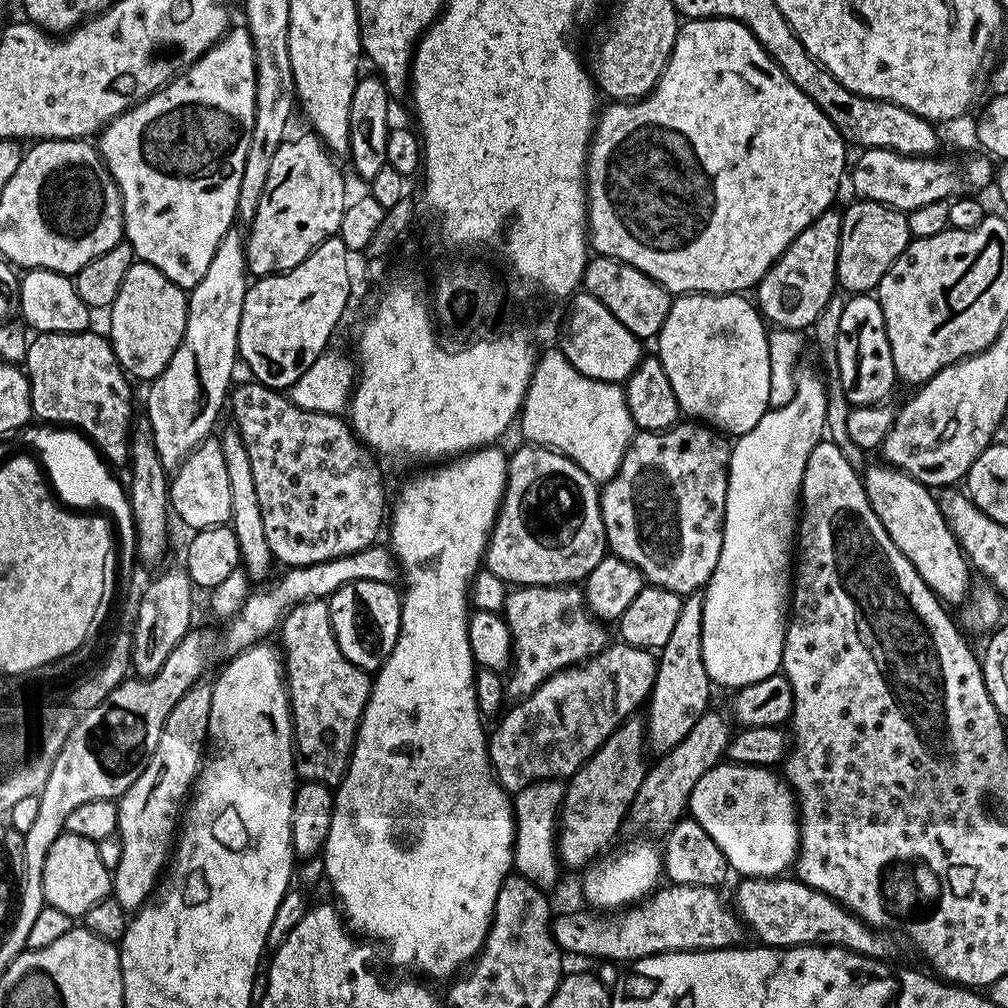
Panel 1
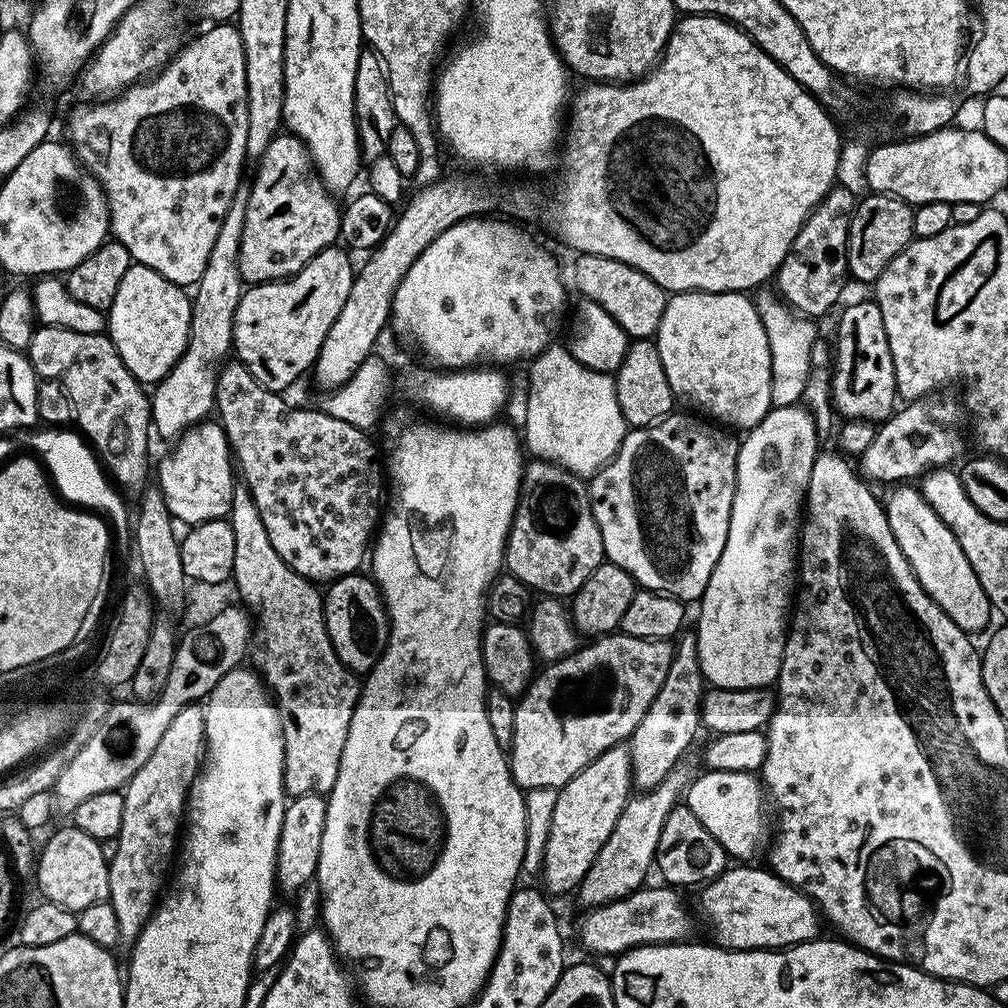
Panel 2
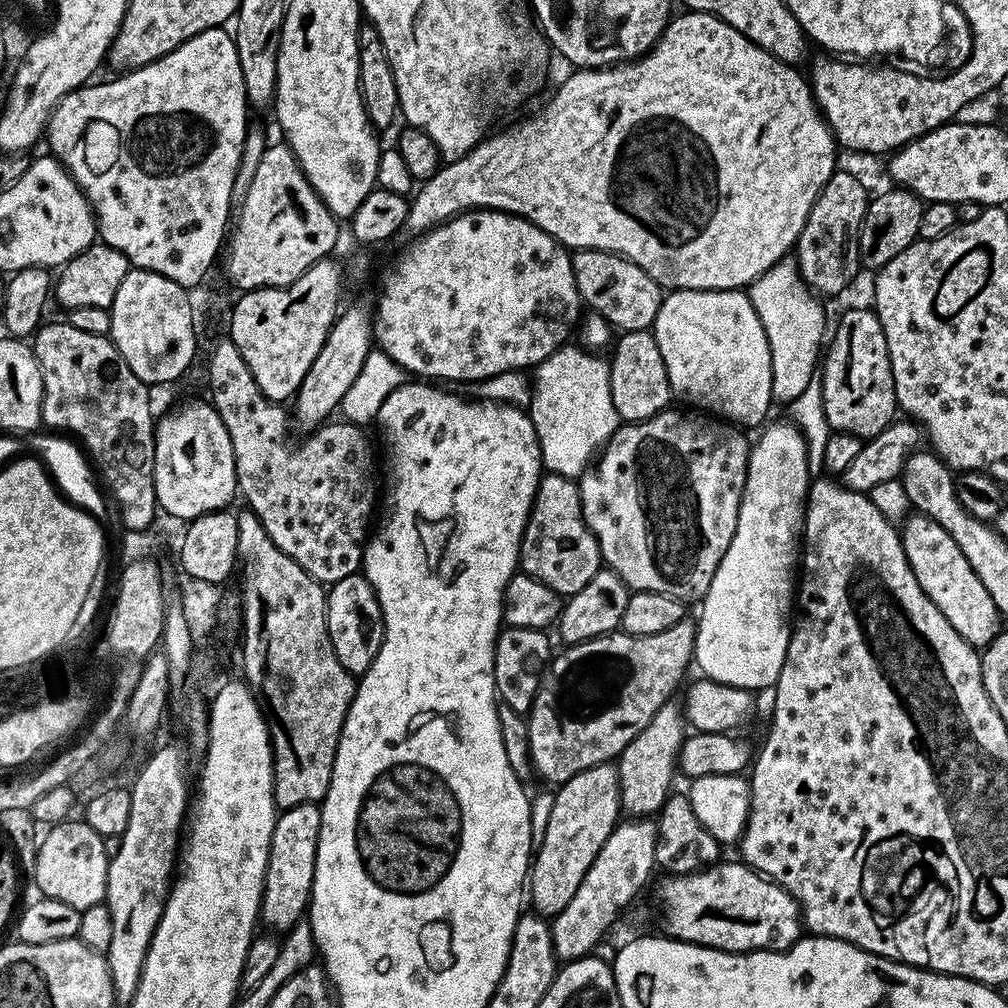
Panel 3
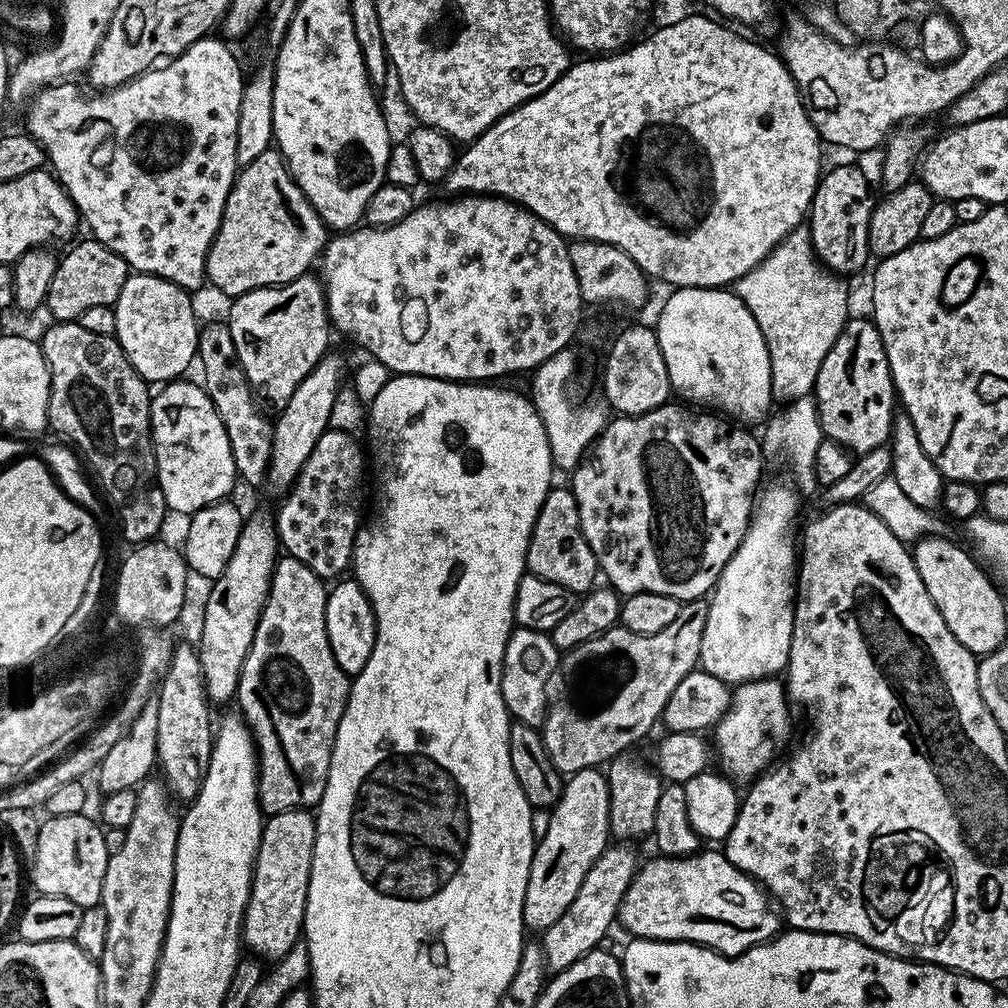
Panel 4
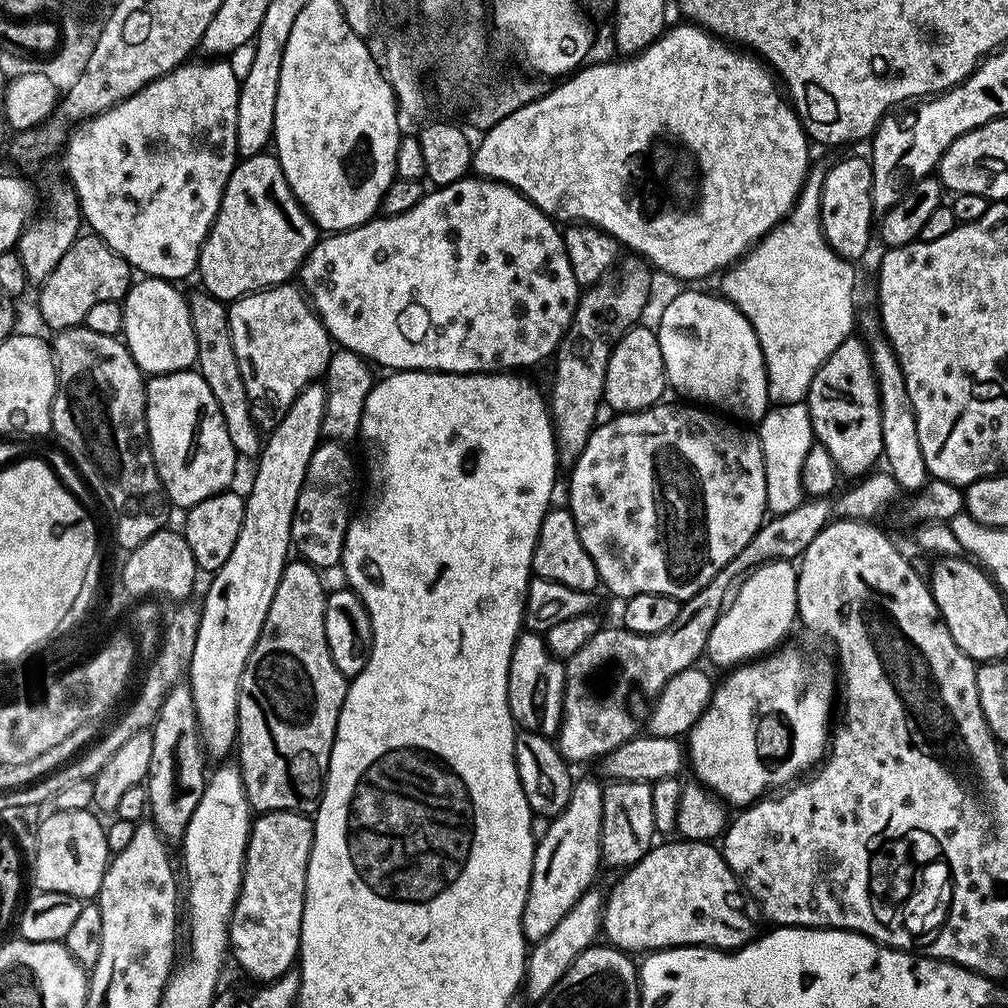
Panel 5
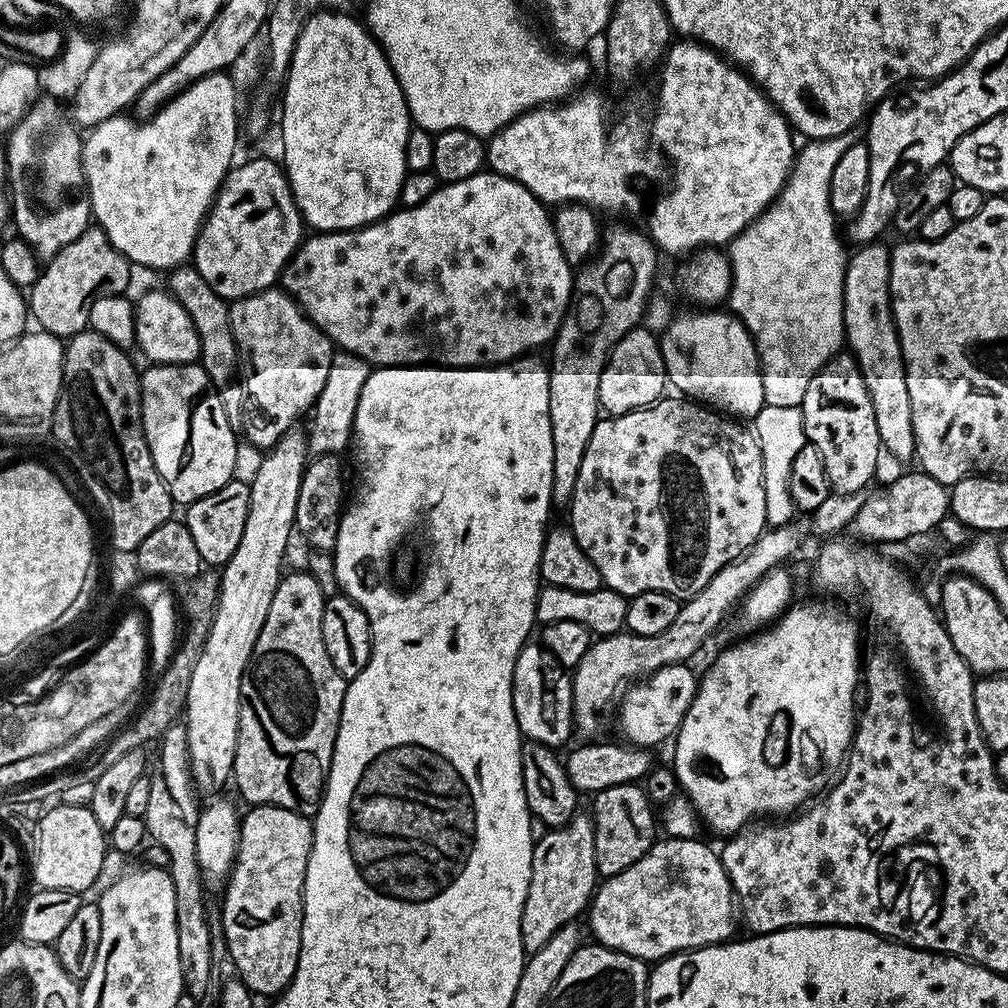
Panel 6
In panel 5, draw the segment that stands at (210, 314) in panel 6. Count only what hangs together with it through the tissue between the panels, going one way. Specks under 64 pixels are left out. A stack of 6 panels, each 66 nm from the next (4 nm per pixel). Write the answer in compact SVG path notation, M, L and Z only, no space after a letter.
M204 290L197 291L193 296L187 297L196 339L195 367L200 376L206 378L206 386L210 386L210 391L214 393L214 402L218 402L218 410L222 410L222 418L226 422L226 434L230 434L230 442L234 446L237 457L259 457L262 432L252 421L252 403L248 401L238 358L234 354L234 342L230 338L230 322L226 304L209 296Z

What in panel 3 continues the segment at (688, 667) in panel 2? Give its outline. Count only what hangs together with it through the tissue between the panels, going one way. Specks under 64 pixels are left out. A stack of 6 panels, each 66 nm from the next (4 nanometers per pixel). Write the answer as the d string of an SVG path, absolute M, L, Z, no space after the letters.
M671 698L661 706L658 714L654 714L654 718L650 718L634 742L620 752L615 766L620 787L620 811L625 817L652 818L659 813L673 791L672 775L678 772L678 757L685 735L686 724L682 719L681 705Z

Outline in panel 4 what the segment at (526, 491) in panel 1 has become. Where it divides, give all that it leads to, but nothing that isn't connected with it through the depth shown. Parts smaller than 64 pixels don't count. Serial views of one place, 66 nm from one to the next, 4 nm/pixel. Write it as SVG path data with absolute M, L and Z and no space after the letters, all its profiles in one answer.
M556 486L546 494L542 502L542 510L538 510L538 518L530 534L524 562L531 575L542 578L546 582L554 582L568 592L587 594L592 591L598 580L596 559L594 550L590 550L582 534L582 526L578 518L578 502L574 498L571 487Z

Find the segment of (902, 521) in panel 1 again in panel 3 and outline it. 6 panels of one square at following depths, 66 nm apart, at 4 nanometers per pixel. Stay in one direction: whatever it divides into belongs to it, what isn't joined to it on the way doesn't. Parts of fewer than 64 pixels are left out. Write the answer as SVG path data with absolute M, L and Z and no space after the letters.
M912 514L902 527L902 543L918 586L922 586L930 602L942 610L946 622L950 622L950 626L954 626L960 637L973 648L987 648L988 643L1002 631L1002 617L998 606L994 606L994 598L990 598L986 586L982 586L982 578L974 574L974 566L966 562L966 554L958 550L958 542L954 542L938 522L923 514Z

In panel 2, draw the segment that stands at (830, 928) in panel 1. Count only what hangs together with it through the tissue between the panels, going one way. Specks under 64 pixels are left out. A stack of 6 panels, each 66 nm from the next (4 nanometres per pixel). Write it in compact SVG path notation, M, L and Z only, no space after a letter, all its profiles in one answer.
M735 866L725 870L717 880L711 880L699 889L700 916L716 931L715 943L729 950L783 950L821 935L820 909L809 896L803 896L794 886L778 878L767 867Z

